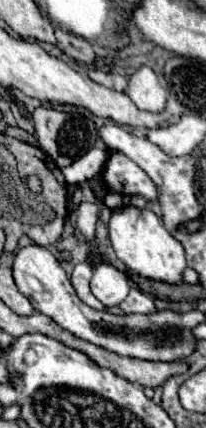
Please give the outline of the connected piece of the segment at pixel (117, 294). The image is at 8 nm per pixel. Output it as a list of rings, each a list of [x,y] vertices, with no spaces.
[[[97,263],[93,267],[91,291],[103,305],[119,305],[131,289],[129,279],[123,271],[109,263]]]

